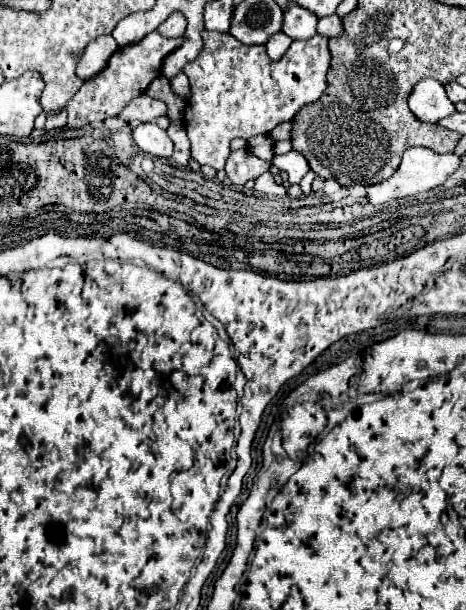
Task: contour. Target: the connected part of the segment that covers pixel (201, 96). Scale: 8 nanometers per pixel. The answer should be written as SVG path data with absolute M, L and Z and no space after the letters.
M203 30L203 50L199 56L183 66L183 74L189 78L189 98L185 102L183 110L183 122L187 136L191 140L191 158L199 164L209 164L215 170L221 170L221 166L227 160L229 154L229 142L233 138L251 138L257 134L269 134L277 124L291 122L293 116L307 104L317 102L321 94L325 92L325 76L329 70L329 48L327 38L321 34L311 36L309 40L293 40L289 50L277 60L269 60L265 54L265 46L243 46L241 42L233 40L229 34L221 32L209 32Z

